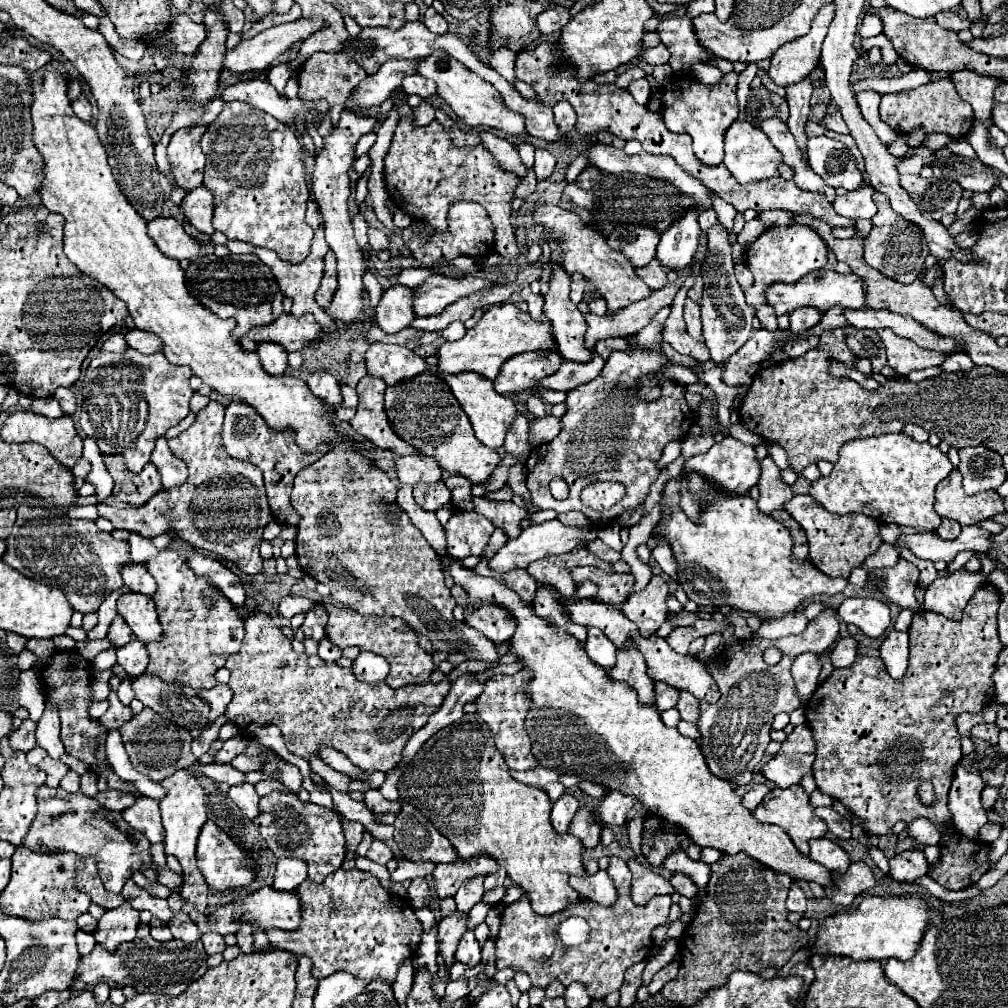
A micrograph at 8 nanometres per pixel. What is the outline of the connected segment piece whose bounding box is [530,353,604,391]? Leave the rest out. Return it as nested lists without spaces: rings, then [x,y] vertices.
[[[594,353],[594,359],[588,363],[568,363],[564,361],[558,373],[544,377],[536,381],[530,389],[532,391],[542,391],[542,389],[552,389],[552,391],[572,391],[582,383],[588,383],[600,375],[604,367],[604,359],[600,359],[598,353]]]

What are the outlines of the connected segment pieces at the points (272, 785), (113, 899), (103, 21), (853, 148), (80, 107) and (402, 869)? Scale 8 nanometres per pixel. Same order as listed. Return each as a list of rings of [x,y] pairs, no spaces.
[[[266,779],[266,781],[262,781],[262,783],[256,785],[256,791],[258,791],[260,797],[264,797],[264,795],[268,795],[268,793],[272,793],[272,791],[288,791],[288,789],[286,789],[280,781]]]
[[[88,859],[86,863],[84,861],[76,863],[76,887],[78,887],[78,891],[88,893],[92,903],[96,903],[104,909],[116,909],[124,903],[122,895],[116,895],[116,893],[110,893],[104,889],[104,885],[98,877],[94,859]]]
[[[100,17],[100,33],[104,35],[104,39],[106,39],[106,43],[116,51],[116,53],[120,53],[122,57],[126,57],[126,59],[130,59],[130,61],[140,61],[142,59],[142,55],[146,53],[146,45],[140,41],[140,39],[132,39],[132,41],[128,41],[128,39],[122,39],[118,33],[116,33],[116,29],[114,29],[114,25],[112,25],[112,21],[108,19],[108,17]]]
[[[827,131],[825,135],[832,139],[836,139],[837,141],[844,143],[844,145],[846,145],[846,147],[848,147],[848,149],[850,149],[850,152],[853,154],[853,156],[856,160],[858,169],[860,170],[861,174],[864,175],[865,161],[864,161],[864,158],[863,158],[861,152],[859,151],[859,149],[856,145],[854,139],[851,137],[851,135],[850,134],[842,135],[842,134],[833,132],[833,131]]]
[[[80,95],[78,99],[74,99],[72,101],[72,109],[74,109],[74,113],[82,119],[82,121],[90,121],[92,119],[92,105],[90,105],[90,101],[88,101],[88,97],[86,95]]]
[[[400,859],[398,861],[398,869],[390,875],[392,881],[402,883],[406,879],[416,879],[416,877],[426,877],[430,875],[434,869],[434,863],[420,863],[420,861],[408,861],[408,859]]]

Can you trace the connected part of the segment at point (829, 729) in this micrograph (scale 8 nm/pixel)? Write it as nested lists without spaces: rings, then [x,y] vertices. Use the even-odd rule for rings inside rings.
[[[988,585],[988,587],[982,587],[976,591],[976,595],[972,597],[972,601],[966,605],[964,609],[964,617],[962,621],[948,621],[946,617],[938,615],[938,613],[928,613],[928,611],[918,611],[914,617],[912,617],[912,625],[910,625],[910,665],[908,665],[908,671],[904,675],[904,679],[896,681],[888,675],[884,663],[878,659],[878,657],[862,657],[858,655],[856,657],[856,663],[852,663],[852,667],[848,669],[834,669],[832,675],[814,691],[814,695],[810,697],[808,705],[806,705],[806,717],[808,717],[808,725],[812,727],[814,731],[814,739],[816,739],[816,761],[814,761],[814,779],[816,779],[816,785],[822,793],[838,799],[842,805],[846,805],[850,809],[852,815],[864,819],[862,823],[862,829],[870,835],[886,835],[898,821],[914,821],[918,817],[926,817],[930,819],[932,823],[936,825],[946,825],[946,833],[942,833],[942,839],[940,839],[940,859],[936,865],[930,865],[928,869],[928,877],[932,877],[934,881],[938,881],[942,887],[950,889],[950,891],[960,891],[964,887],[970,887],[974,885],[988,869],[990,869],[990,859],[988,859],[988,847],[982,845],[980,841],[974,841],[974,839],[964,839],[962,835],[956,833],[956,829],[952,827],[952,815],[948,811],[948,791],[950,791],[950,785],[952,785],[952,777],[954,777],[954,769],[958,765],[958,761],[962,759],[962,751],[960,751],[960,735],[956,731],[956,717],[962,713],[962,711],[980,711],[984,709],[984,705],[988,701],[992,701],[992,693],[994,693],[994,683],[992,683],[992,673],[996,669],[996,659],[998,659],[998,653],[1002,651],[1002,645],[1000,645],[1000,639],[998,639],[998,625],[996,625],[996,611],[998,611],[998,603],[1000,603],[1000,593],[996,591],[994,585]],[[920,781],[930,781],[934,785],[934,791],[936,791],[936,803],[932,807],[924,807],[920,801],[918,801],[918,795],[916,795],[916,789],[918,789],[918,783]]]

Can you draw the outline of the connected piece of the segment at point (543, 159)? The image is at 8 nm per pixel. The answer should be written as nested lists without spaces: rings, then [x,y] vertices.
[[[536,149],[536,163],[534,163],[532,169],[534,169],[538,181],[548,179],[552,175],[552,171],[554,171],[554,165],[556,165],[556,161],[554,161],[554,157],[552,157],[550,151]]]

